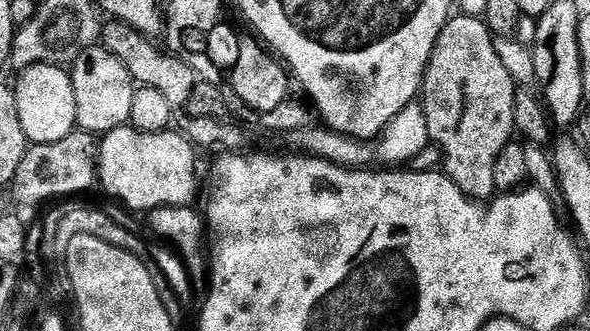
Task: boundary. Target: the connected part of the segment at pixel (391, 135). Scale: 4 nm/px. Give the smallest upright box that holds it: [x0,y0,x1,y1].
[277,103,430,169]

